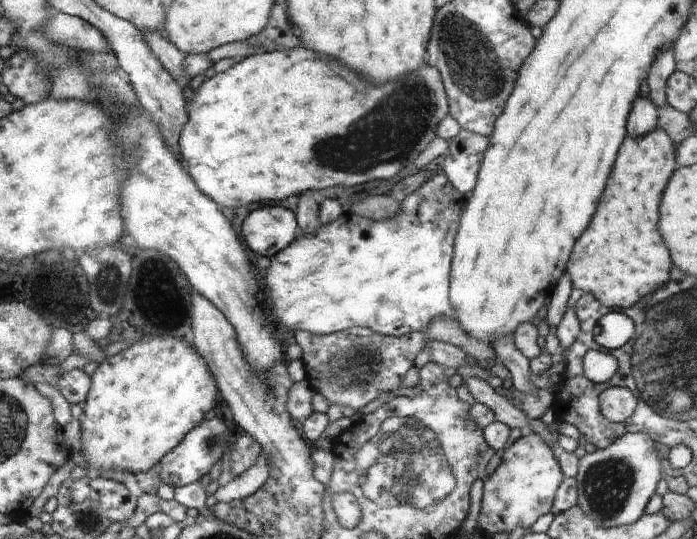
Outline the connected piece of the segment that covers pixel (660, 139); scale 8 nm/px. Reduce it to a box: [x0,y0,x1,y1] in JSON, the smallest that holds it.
[567,127,678,311]

